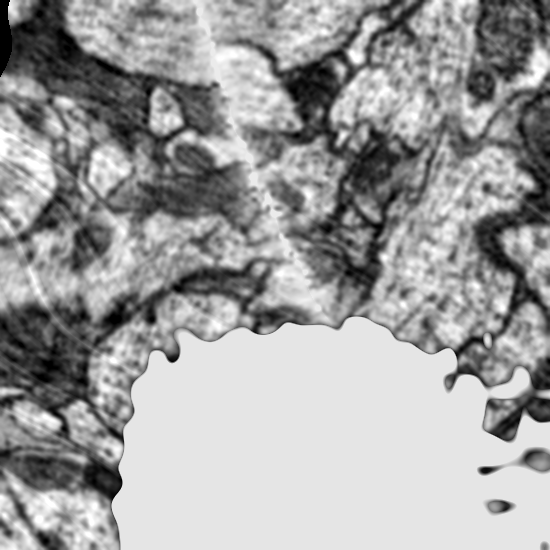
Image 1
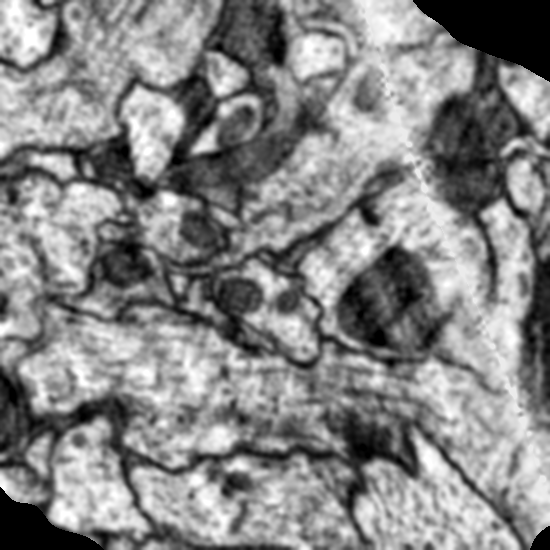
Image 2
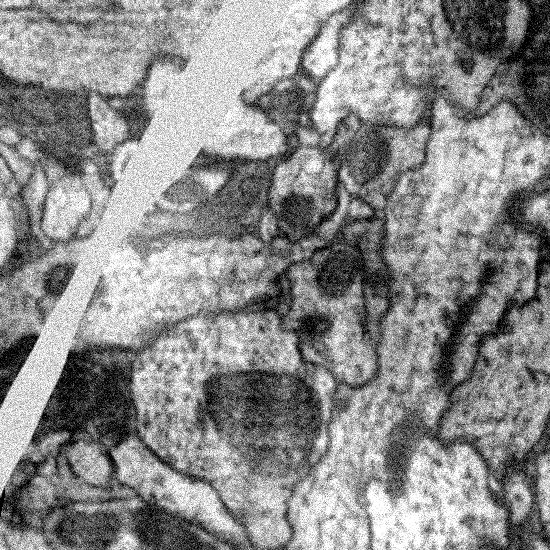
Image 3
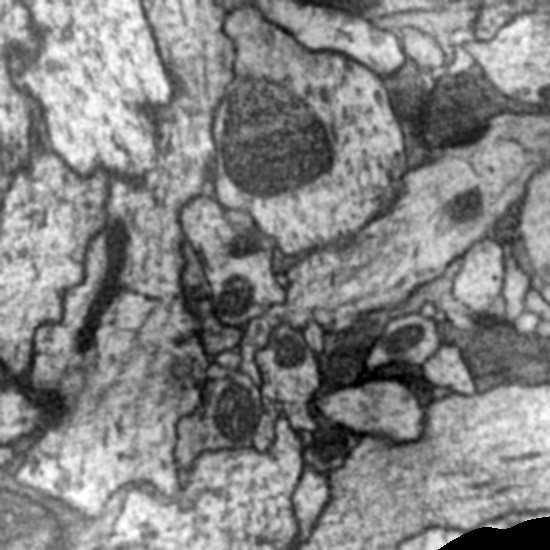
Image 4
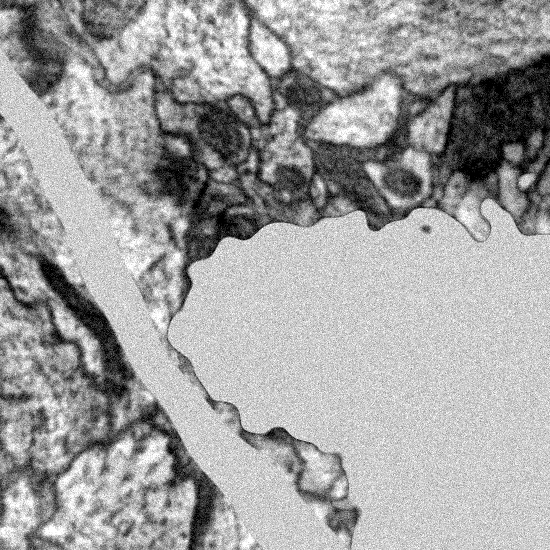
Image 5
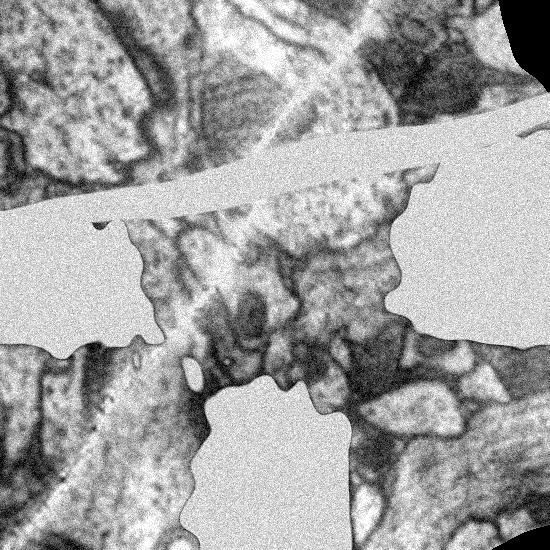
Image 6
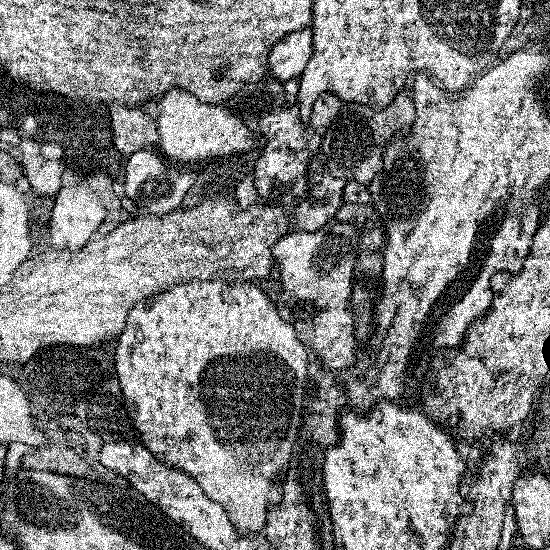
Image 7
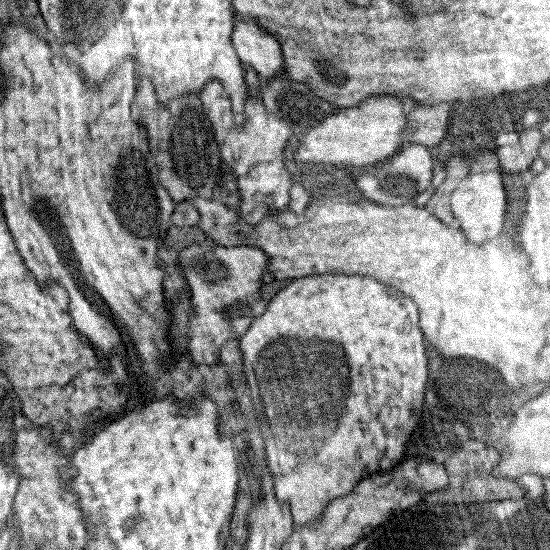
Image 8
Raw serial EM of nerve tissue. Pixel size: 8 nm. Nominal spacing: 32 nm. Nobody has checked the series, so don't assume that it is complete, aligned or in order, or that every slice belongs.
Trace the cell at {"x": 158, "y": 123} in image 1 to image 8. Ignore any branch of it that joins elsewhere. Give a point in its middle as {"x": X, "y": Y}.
{"x": 426, "y": 127}

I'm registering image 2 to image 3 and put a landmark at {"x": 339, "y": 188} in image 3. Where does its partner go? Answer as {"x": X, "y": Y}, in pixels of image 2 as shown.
{"x": 162, "y": 256}

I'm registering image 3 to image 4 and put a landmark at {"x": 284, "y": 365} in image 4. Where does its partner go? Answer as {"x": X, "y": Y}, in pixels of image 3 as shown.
{"x": 305, "y": 195}

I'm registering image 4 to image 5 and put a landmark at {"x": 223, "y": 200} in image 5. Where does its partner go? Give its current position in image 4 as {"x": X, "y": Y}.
{"x": 218, "y": 333}

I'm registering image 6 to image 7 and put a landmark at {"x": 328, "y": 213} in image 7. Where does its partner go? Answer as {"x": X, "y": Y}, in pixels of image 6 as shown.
{"x": 267, "y": 358}

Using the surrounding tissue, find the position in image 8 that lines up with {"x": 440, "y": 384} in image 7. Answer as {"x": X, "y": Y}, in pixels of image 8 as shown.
{"x": 114, "y": 388}

